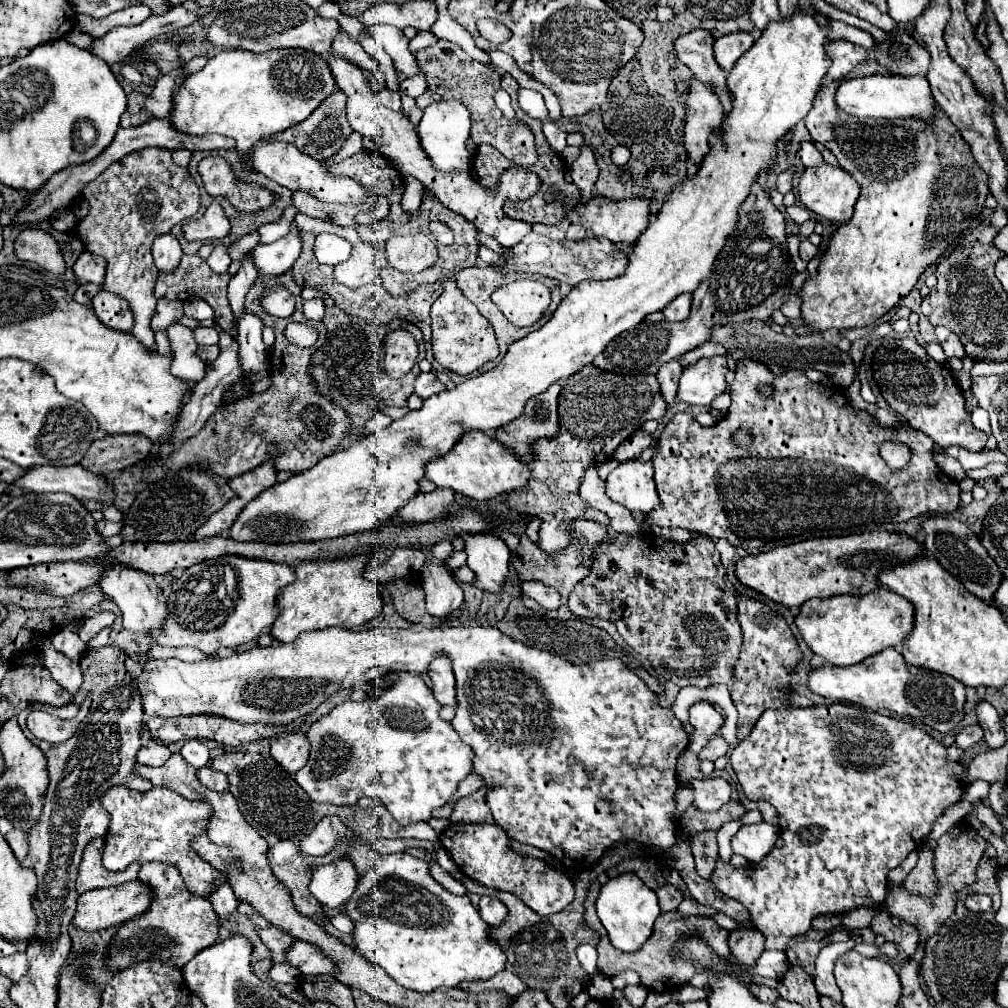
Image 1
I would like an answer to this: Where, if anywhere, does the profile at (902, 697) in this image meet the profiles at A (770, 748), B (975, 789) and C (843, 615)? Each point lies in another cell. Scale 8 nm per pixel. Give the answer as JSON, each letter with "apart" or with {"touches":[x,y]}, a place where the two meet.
{"A":{"touches":[870,710]},"B":"apart","C":{"touches":[863,659]}}

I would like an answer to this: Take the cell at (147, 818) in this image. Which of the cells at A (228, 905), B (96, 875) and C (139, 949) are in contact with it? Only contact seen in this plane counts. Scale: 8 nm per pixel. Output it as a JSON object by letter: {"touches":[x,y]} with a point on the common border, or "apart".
{"A":{"touches":[213,888]},"B":{"touches":[113,870]},"C":{"touches":[180,875]}}

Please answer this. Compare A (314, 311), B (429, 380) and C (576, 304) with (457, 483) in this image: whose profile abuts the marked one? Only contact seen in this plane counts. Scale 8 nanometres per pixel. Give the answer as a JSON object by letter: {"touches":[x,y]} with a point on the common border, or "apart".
{"A":"apart","B":"apart","C":{"touches":[452,446]}}

